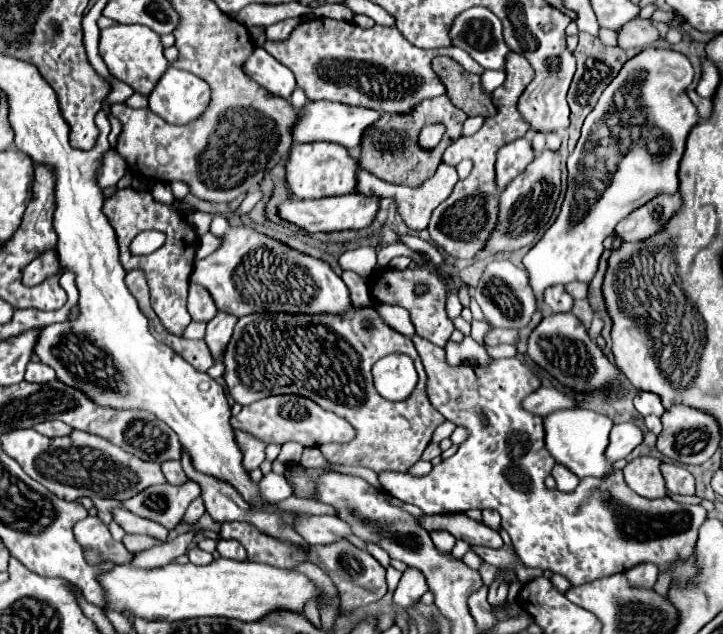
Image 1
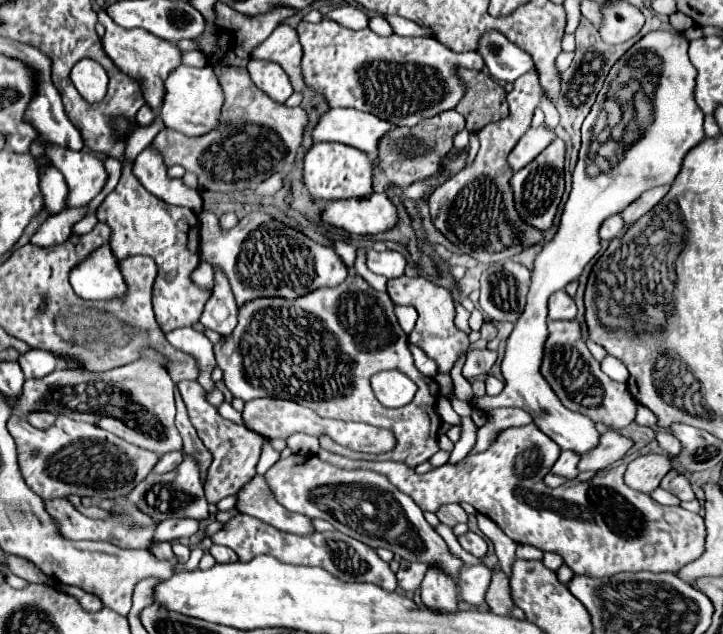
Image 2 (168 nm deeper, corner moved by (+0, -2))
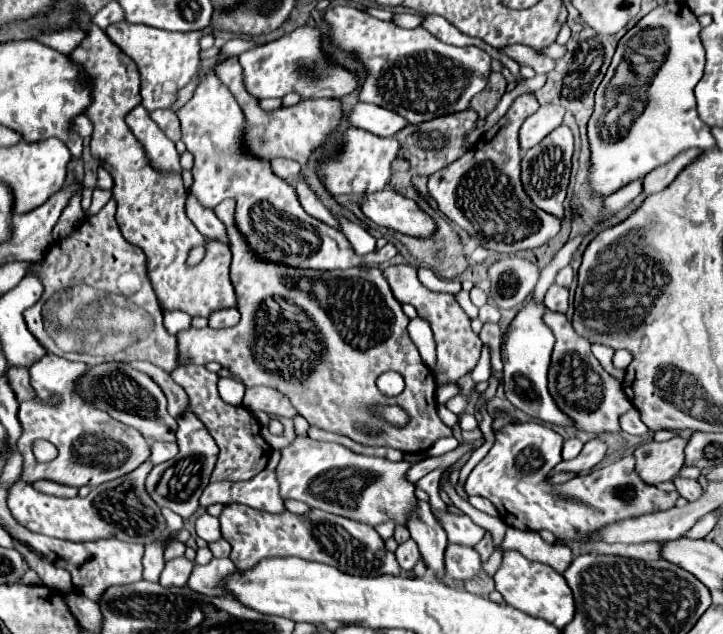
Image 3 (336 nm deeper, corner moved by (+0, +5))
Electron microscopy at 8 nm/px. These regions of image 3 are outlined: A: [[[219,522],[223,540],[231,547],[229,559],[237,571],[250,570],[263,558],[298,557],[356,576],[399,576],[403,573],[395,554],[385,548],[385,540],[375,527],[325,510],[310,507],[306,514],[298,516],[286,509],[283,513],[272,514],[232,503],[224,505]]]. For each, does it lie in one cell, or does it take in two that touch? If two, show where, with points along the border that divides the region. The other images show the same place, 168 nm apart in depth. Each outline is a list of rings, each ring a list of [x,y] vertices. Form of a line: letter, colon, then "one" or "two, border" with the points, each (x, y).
A: one

